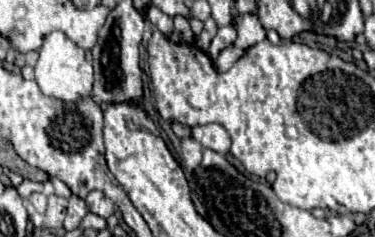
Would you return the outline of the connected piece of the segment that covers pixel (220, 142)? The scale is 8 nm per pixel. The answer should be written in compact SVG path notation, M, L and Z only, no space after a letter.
M205 124L205 126L197 126L193 128L193 138L203 146L203 148L211 148L219 154L229 154L229 146L231 146L231 138L227 134L227 130L221 124Z

